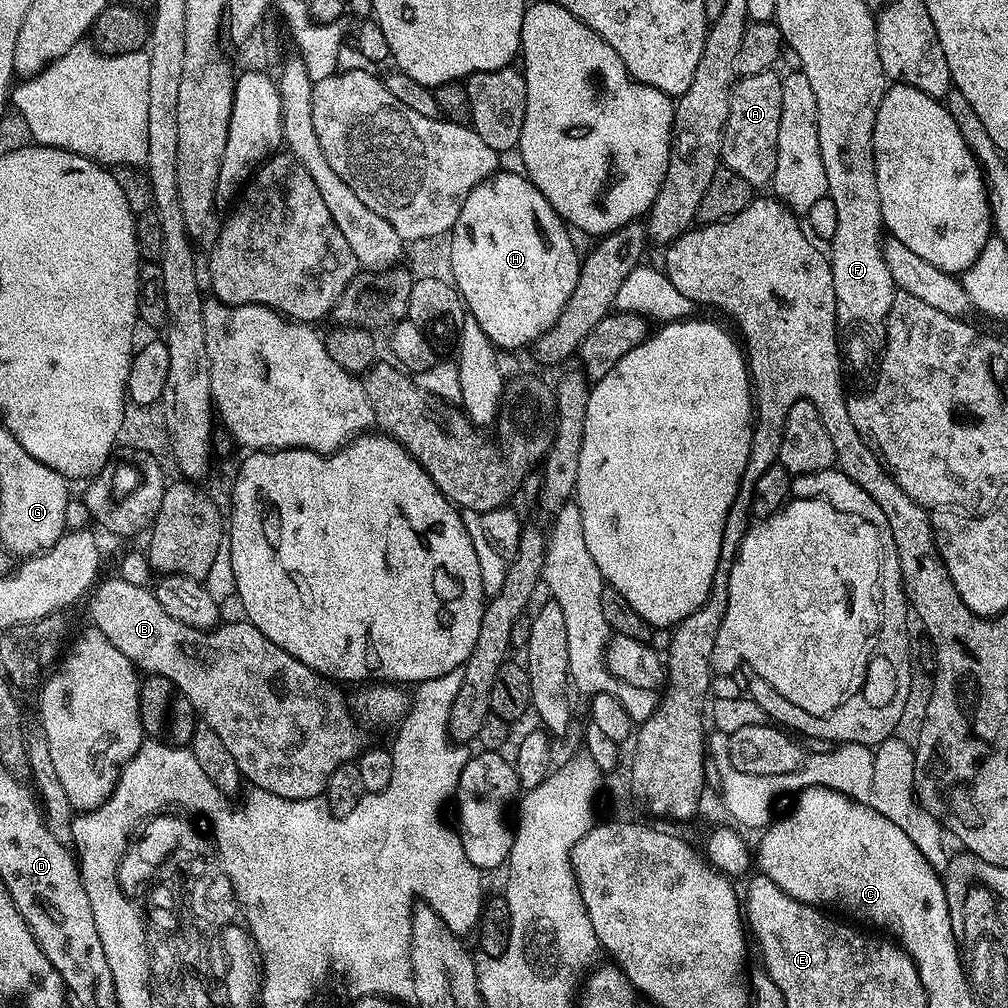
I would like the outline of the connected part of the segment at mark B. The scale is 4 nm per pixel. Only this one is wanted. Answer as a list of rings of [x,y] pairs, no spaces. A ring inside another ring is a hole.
[[[101,579],[87,601],[91,623],[102,632],[136,666],[148,676],[165,676],[192,703],[199,719],[209,724],[222,738],[226,750],[238,762],[238,770],[259,791],[287,800],[314,800],[325,795],[327,780],[344,763],[353,763],[366,747],[361,725],[337,685],[320,676],[310,666],[298,662],[286,650],[274,646],[262,630],[252,624],[221,623],[205,630],[186,626],[162,610],[151,587],[131,585],[119,579]]]

